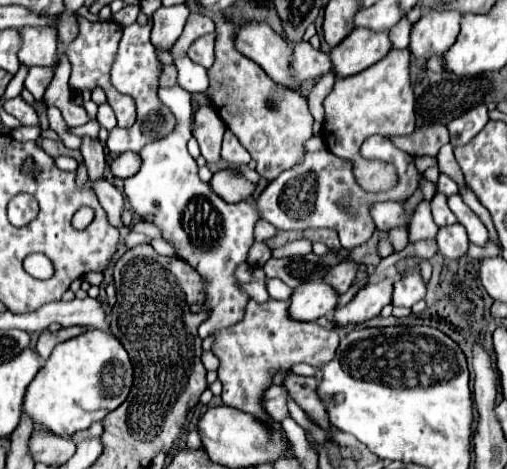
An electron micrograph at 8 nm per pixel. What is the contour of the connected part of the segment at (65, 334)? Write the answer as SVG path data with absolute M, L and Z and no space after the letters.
M80 326L62 328L62 330L58 330L58 332L42 332L38 338L36 350L38 350L38 354L46 360L46 358L52 354L52 350L54 350L56 344L66 342L66 340L70 340L70 338L74 338L74 336L80 336L82 332L84 332L84 328L80 328Z

